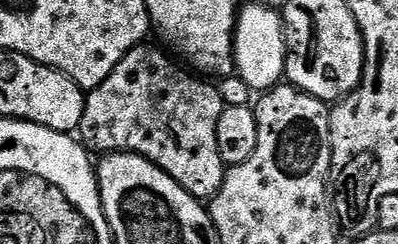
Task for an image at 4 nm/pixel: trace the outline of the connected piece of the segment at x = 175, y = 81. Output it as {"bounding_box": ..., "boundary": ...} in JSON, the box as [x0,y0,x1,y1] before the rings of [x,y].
{"bounding_box":[77,43,224,199],"boundary":[[[143,43],[128,51],[128,55],[120,59],[112,75],[108,75],[104,83],[86,93],[84,115],[77,128],[77,132],[82,133],[81,144],[95,154],[98,152],[98,155],[119,151],[135,153],[176,179],[176,183],[180,183],[180,187],[184,187],[184,191],[188,191],[193,197],[212,199],[218,194],[224,176],[222,160],[214,147],[216,123],[224,108],[222,97],[209,80],[187,71],[181,64],[173,65],[160,50],[149,49],[148,46],[149,44]]]}

